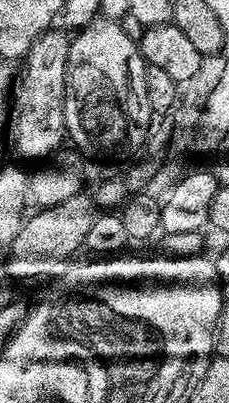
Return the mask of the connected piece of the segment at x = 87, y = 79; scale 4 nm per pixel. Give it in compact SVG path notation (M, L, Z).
M97 18L73 33L66 67L64 122L69 143L77 151L87 157L122 156L147 143L152 113L144 91L146 66L138 41L128 38L116 20Z

